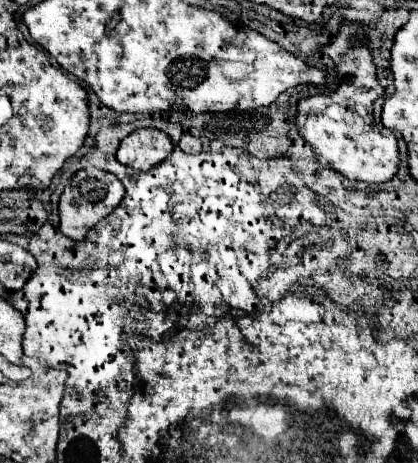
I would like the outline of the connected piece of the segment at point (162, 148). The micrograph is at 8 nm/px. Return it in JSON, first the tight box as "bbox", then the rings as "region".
{"bbox":[117,129,173,171],"region":[[[139,129],[129,133],[119,149],[117,159],[137,171],[147,171],[165,161],[173,151],[171,139],[159,129]]]}

